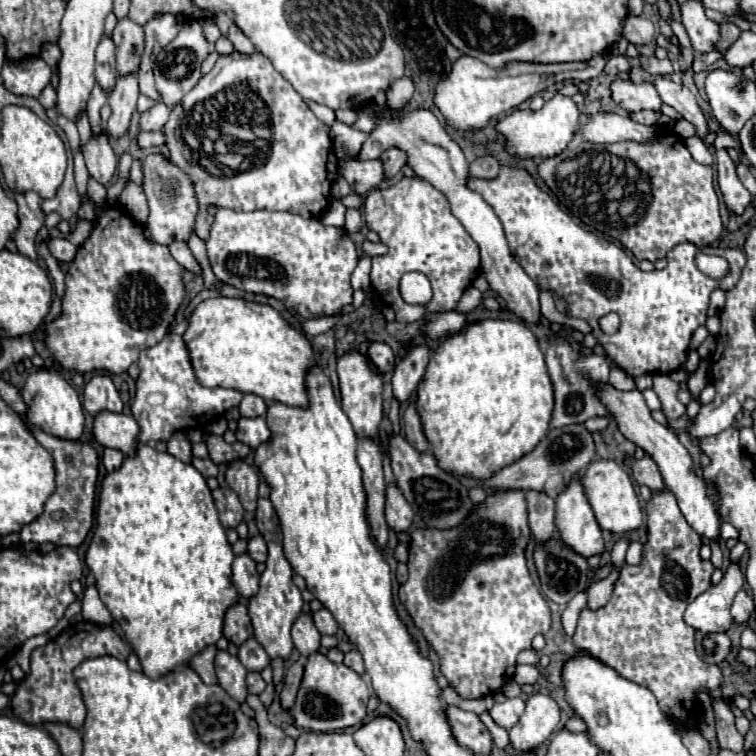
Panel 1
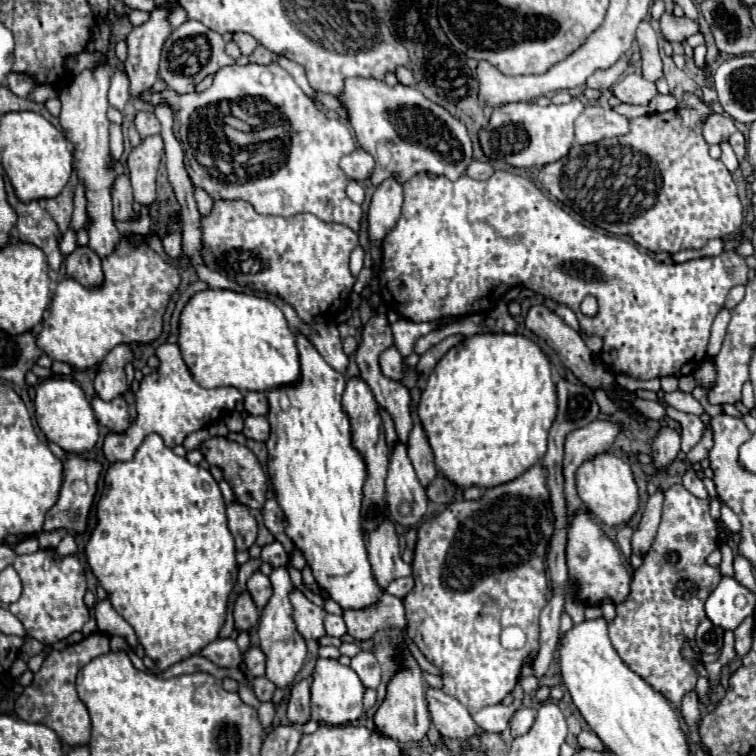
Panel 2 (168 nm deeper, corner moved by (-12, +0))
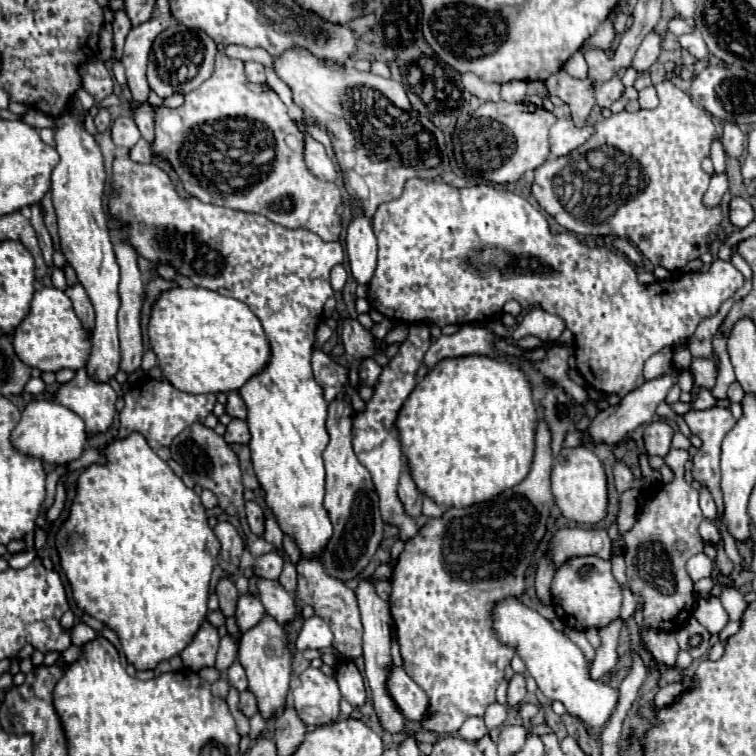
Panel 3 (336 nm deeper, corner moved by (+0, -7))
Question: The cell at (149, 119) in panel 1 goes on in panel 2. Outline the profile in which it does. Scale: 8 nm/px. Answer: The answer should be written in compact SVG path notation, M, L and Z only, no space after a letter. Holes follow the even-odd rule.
M138 112L134 124L136 124L136 130L142 138L152 136L152 134L160 134L160 122L152 112Z

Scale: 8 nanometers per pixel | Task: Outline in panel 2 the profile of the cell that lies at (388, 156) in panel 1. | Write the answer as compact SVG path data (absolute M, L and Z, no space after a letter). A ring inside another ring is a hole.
M388 178L378 186L368 210L372 244L382 244L384 234L388 234L392 226L396 226L400 210L402 210L402 184L396 178Z

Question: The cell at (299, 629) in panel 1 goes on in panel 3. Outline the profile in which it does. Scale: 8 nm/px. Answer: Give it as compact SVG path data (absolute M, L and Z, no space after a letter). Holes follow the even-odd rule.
M256 577L256 587L266 613L274 617L280 625L286 625L296 617L298 609L296 609L294 595L290 595L278 581Z

